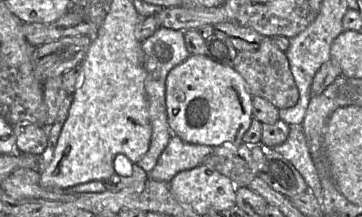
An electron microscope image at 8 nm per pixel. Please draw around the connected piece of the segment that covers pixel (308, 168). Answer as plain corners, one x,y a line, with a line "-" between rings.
302,124
290,125
287,139
272,149
294,165
305,179
309,189
319,199
322,194
321,179
310,153

